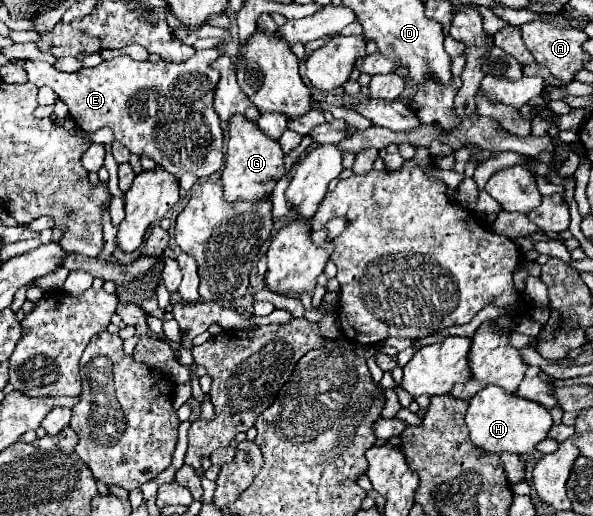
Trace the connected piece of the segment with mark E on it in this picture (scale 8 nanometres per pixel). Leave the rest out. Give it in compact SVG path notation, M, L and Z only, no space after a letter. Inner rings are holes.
M216 48L196 50L192 58L180 64L170 64L164 60L136 62L130 56L116 56L114 60L102 62L96 68L80 68L72 74L60 72L46 62L30 60L26 60L22 68L28 72L28 80L32 84L36 84L38 88L48 86L56 92L56 96L68 106L70 116L84 134L92 136L100 128L110 128L114 132L114 138L124 144L132 154L152 158L160 168L174 174L176 178L186 172L198 178L208 178L222 168L222 128L212 108L214 88L220 80L220 72L210 66L218 56L220 52Z

